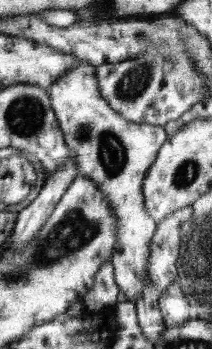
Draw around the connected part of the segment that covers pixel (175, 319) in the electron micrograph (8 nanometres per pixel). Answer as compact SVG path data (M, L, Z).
M179 281L171 283L161 297L159 308L165 325L177 327L189 320L190 305Z

